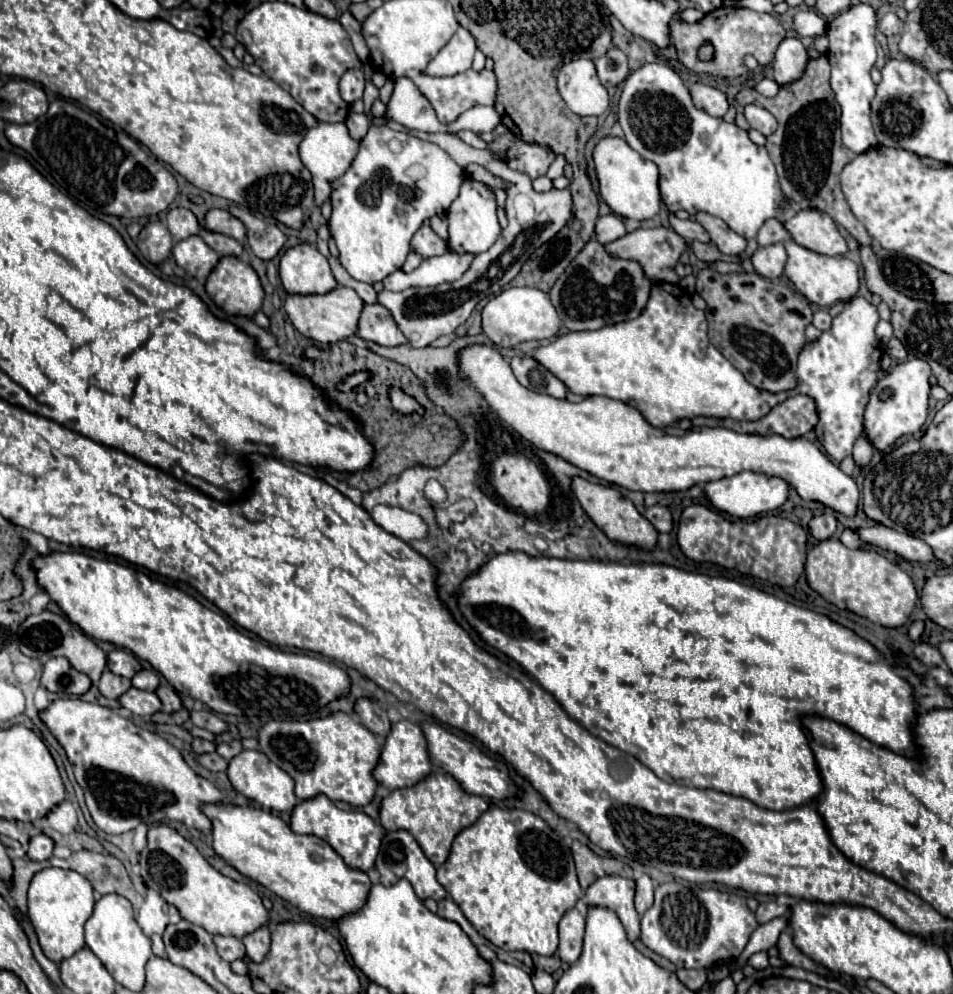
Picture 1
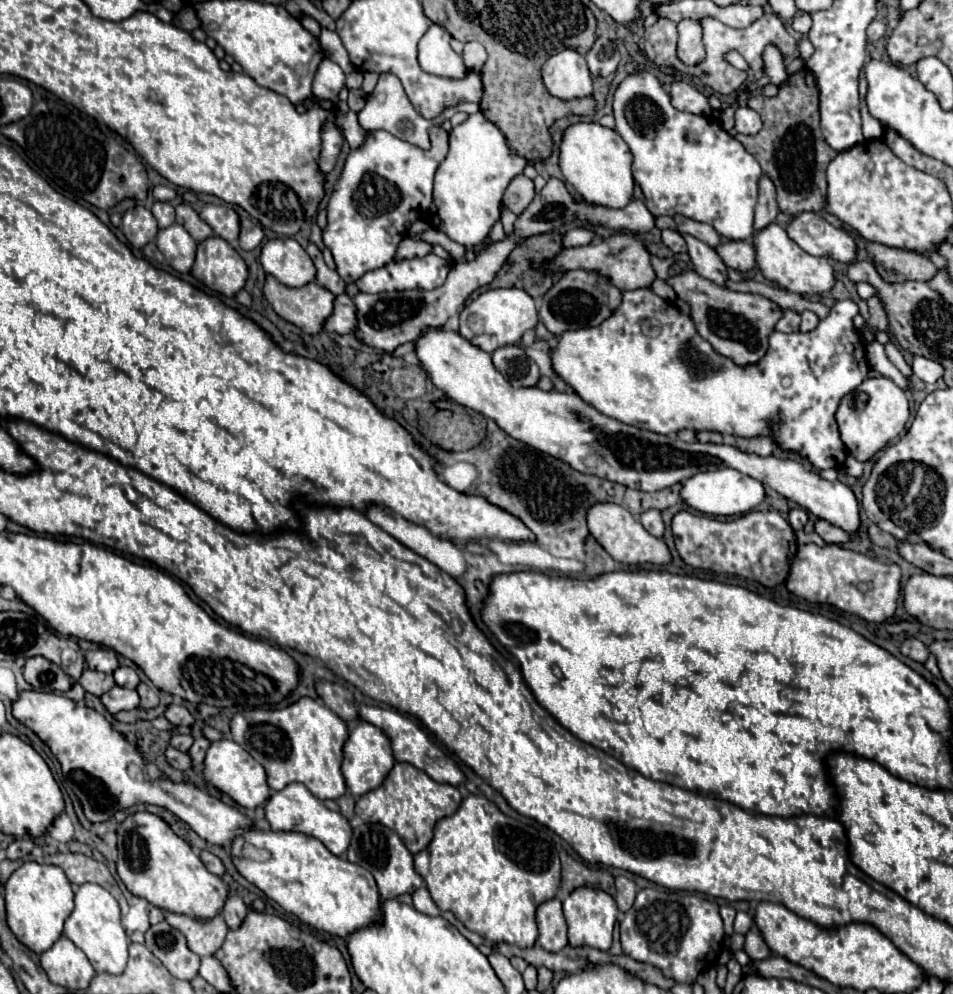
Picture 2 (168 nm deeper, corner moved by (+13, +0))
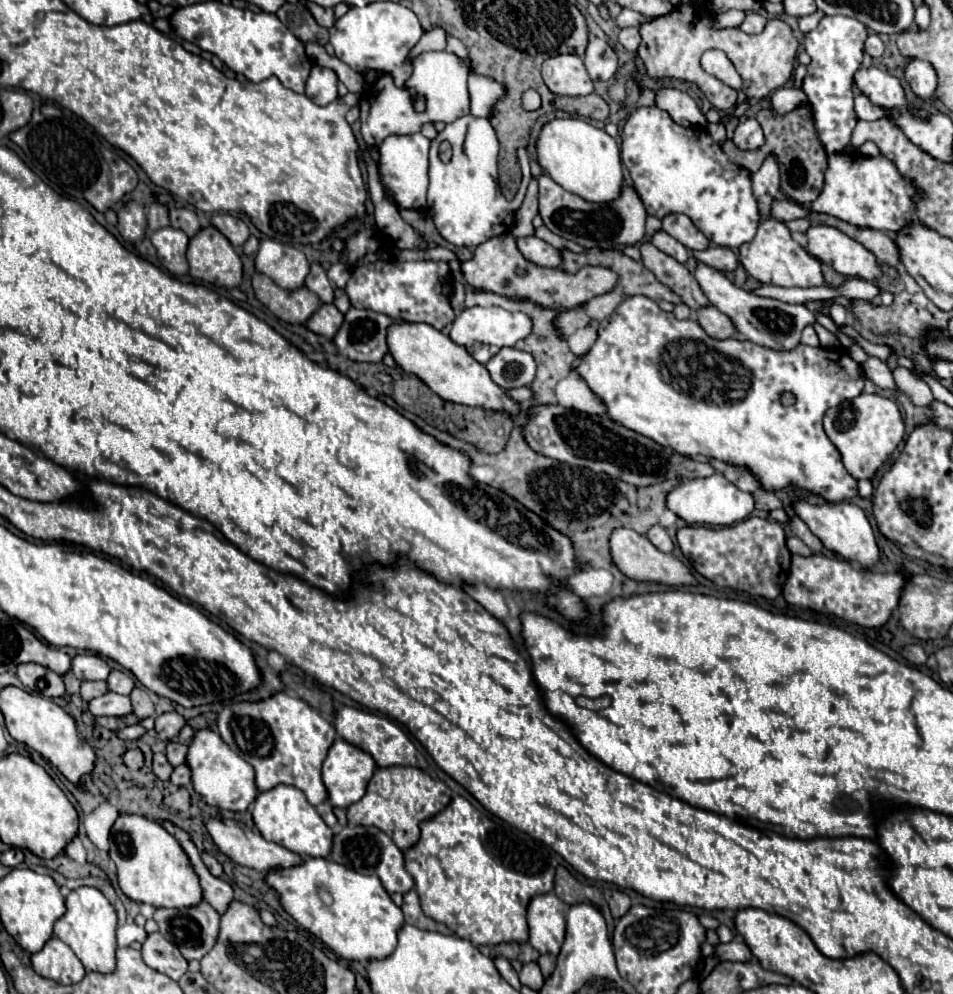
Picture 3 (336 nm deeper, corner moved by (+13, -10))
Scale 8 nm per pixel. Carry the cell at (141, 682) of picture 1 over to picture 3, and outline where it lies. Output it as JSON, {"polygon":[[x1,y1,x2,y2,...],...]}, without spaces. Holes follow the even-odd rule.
{"polygon":[[112,670,106,682,108,682,108,688,116,694,130,694,134,690,134,678,122,670]]}

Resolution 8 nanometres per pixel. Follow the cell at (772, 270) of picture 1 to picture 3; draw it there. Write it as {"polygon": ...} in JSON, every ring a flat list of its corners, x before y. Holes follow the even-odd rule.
{"polygon":[[710,246,702,252,694,252,696,260,702,262,702,264,708,264,720,272,734,272,738,268,738,256,734,250,728,250,728,248,722,248,722,246]]}

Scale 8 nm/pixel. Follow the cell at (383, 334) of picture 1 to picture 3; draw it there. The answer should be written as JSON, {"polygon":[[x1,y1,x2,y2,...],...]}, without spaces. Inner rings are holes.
{"polygon":[[322,304,320,310,310,316,306,326,314,334,326,336,328,340,332,340,336,336,336,330,342,326,342,322,344,322,344,314,334,304]]}

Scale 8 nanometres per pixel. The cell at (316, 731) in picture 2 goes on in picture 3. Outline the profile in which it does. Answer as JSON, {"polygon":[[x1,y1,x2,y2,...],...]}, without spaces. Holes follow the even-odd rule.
{"polygon":[[280,692,258,704,232,704,218,714,216,724,222,740,254,766,260,792,272,790,278,784,288,784,302,790,312,806,328,800,328,790,322,782,320,770,332,742,336,740,336,728,302,698]]}

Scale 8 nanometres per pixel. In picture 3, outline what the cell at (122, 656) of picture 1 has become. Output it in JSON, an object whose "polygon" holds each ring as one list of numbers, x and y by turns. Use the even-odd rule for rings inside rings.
{"polygon":[[80,654,72,660,72,672,78,680,106,680,110,670,108,662,96,654]]}

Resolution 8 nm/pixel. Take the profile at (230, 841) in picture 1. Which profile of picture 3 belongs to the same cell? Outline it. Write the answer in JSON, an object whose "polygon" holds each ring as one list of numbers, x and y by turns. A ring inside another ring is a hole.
{"polygon":[[306,858,304,862,290,868,276,868,266,874,266,884,276,890,282,908,308,932,320,938,326,946,330,946,338,956,346,960,368,962,374,958,386,958,396,948,396,934,404,924,402,910,392,902,388,892,384,890,380,878,364,876,346,866,330,862,326,858]]}

